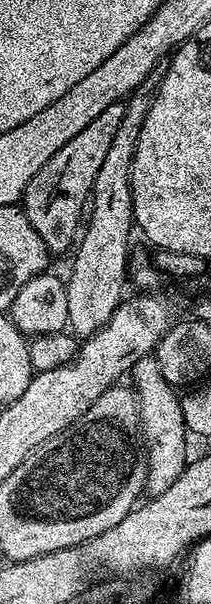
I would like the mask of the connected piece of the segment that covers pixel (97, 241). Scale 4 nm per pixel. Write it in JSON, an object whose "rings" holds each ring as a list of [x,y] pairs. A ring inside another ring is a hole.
{"rings":[[[161,62],[141,81],[141,85],[129,95],[125,101],[125,116],[121,119],[120,128],[117,129],[116,136],[109,147],[108,155],[104,158],[104,164],[98,170],[94,181],[92,197],[89,201],[90,207],[87,213],[87,220],[78,240],[74,255],[75,260],[71,263],[71,276],[66,276],[67,296],[69,297],[69,317],[67,322],[70,330],[76,336],[86,337],[97,333],[113,317],[113,313],[123,302],[125,292],[123,286],[129,283],[129,258],[131,245],[129,245],[129,235],[134,228],[134,215],[132,213],[132,167],[133,157],[136,156],[137,144],[141,137],[141,128],[145,123],[149,109],[156,99],[157,89],[161,89],[161,81],[165,81],[167,63]]]}

